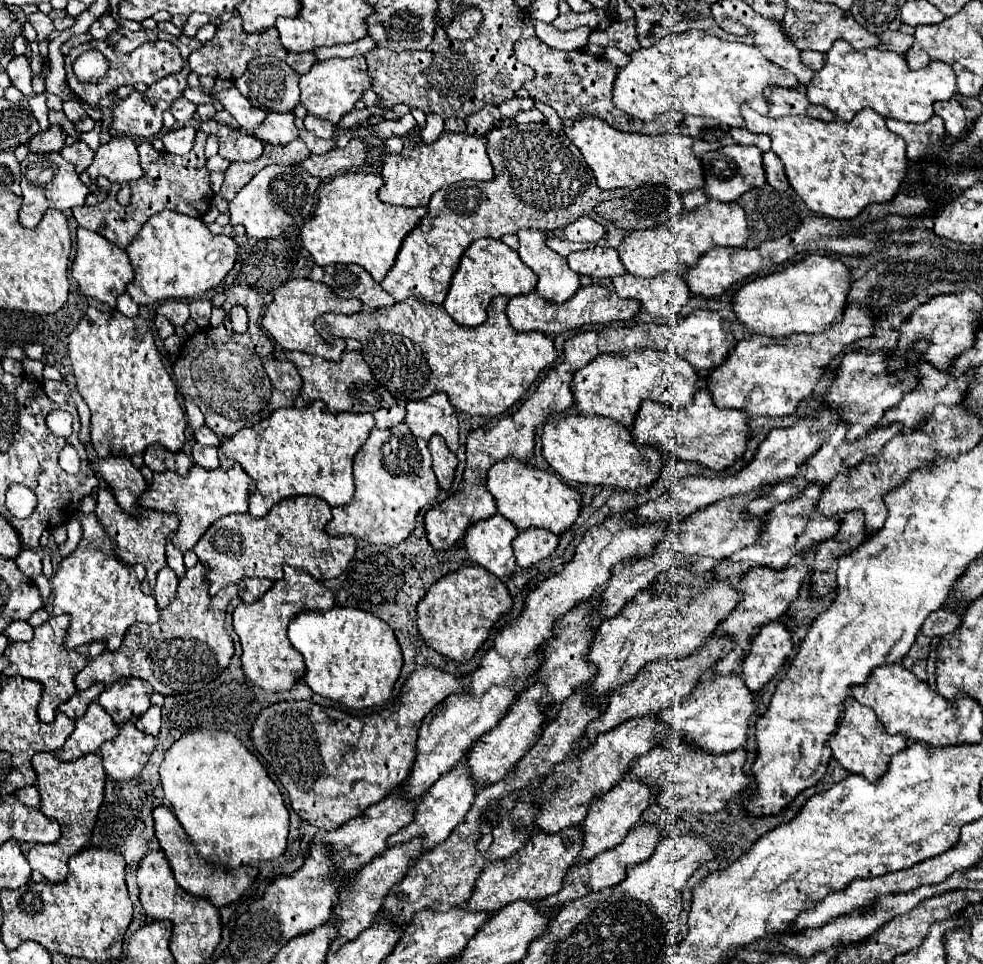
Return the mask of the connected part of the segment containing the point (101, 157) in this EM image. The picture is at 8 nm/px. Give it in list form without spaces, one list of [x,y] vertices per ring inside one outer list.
[[[113,136],[111,142],[101,144],[95,152],[89,172],[105,176],[109,182],[121,186],[145,174],[139,164],[137,144],[131,136]]]

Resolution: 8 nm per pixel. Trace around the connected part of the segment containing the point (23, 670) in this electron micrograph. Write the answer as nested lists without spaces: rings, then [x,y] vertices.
[[[65,614],[65,616],[51,616],[45,624],[41,624],[39,628],[35,628],[33,640],[29,640],[29,642],[13,642],[13,644],[9,644],[7,650],[5,650],[5,658],[9,660],[9,666],[5,668],[5,674],[7,674],[7,676],[23,676],[23,678],[37,680],[37,682],[43,684],[45,694],[43,694],[43,698],[41,698],[41,704],[39,704],[37,714],[39,714],[39,720],[41,720],[41,722],[47,722],[47,724],[53,722],[55,712],[57,712],[57,706],[59,706],[61,702],[65,702],[65,704],[59,706],[59,710],[61,710],[63,714],[67,714],[69,718],[79,718],[81,714],[85,714],[87,706],[89,706],[93,700],[97,700],[97,696],[99,696],[99,694],[103,692],[103,688],[105,688],[105,684],[95,682],[95,684],[91,684],[87,690],[77,692],[77,688],[75,688],[75,684],[73,684],[75,674],[83,670],[83,666],[89,662],[89,658],[101,654],[101,652],[105,650],[107,642],[101,640],[101,642],[83,644],[83,646],[73,648],[73,650],[67,648],[67,646],[63,644],[63,640],[65,640],[69,622],[71,622],[71,620],[67,618],[67,614]]]

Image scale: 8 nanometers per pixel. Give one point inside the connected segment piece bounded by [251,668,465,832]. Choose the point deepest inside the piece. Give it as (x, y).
(333, 770)

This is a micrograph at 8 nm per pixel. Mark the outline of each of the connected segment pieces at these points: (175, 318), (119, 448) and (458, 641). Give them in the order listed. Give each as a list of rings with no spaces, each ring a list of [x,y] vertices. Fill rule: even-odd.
[[[169,300],[157,308],[157,314],[165,316],[173,326],[183,326],[189,320],[189,306],[181,300]]]
[[[89,308],[79,320],[77,328],[69,334],[71,338],[71,364],[77,378],[77,392],[83,396],[91,410],[91,442],[99,456],[141,454],[149,444],[161,444],[169,452],[179,452],[185,444],[187,418],[177,402],[177,388],[161,362],[161,354],[155,346],[151,326],[145,318],[127,318],[119,310],[101,312]]]
[[[469,564],[449,572],[427,590],[425,598],[417,606],[417,626],[427,646],[451,660],[469,662],[489,638],[489,630],[511,610],[511,606],[513,598],[507,586],[499,578],[493,578],[493,574],[489,574],[483,566]]]

